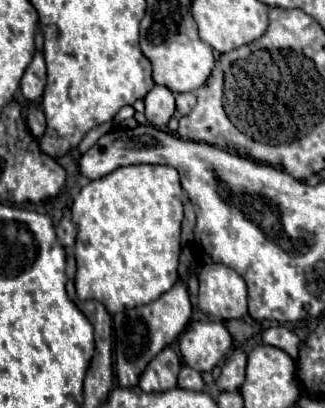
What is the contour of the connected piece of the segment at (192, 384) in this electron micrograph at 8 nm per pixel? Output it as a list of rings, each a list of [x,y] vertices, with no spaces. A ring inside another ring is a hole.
[[[186,364],[182,366],[180,370],[180,376],[178,376],[178,386],[184,388],[184,390],[192,390],[192,392],[200,392],[204,388],[204,380],[200,376],[200,372],[188,368]]]

